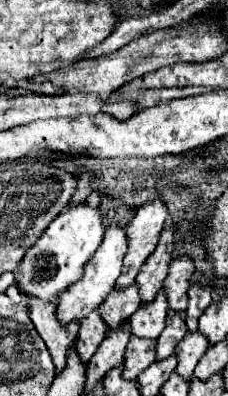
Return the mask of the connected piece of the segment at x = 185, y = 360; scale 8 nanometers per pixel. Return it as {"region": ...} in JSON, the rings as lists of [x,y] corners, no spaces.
{"region":[[[187,333],[185,341],[177,345],[175,355],[179,359],[177,363],[177,373],[185,379],[193,379],[193,369],[197,365],[197,361],[201,359],[201,355],[207,351],[209,341],[203,337],[203,333]]]}

